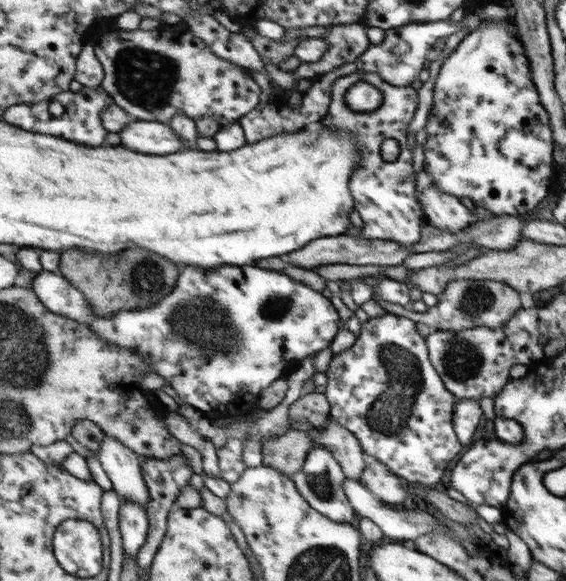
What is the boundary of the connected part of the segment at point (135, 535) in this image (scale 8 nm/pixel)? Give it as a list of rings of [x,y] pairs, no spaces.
[[[123,501],[120,510],[120,529],[123,535],[125,557],[138,560],[139,552],[147,544],[150,529],[149,508],[139,503]]]

